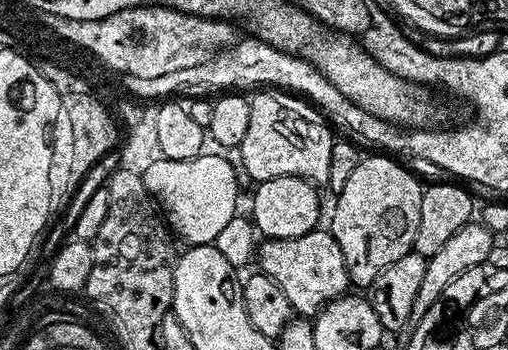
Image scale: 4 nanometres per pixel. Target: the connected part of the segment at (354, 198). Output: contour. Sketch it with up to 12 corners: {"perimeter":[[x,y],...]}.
{"perimeter":[[363,158],[332,231],[356,289],[412,251],[423,185]]}

